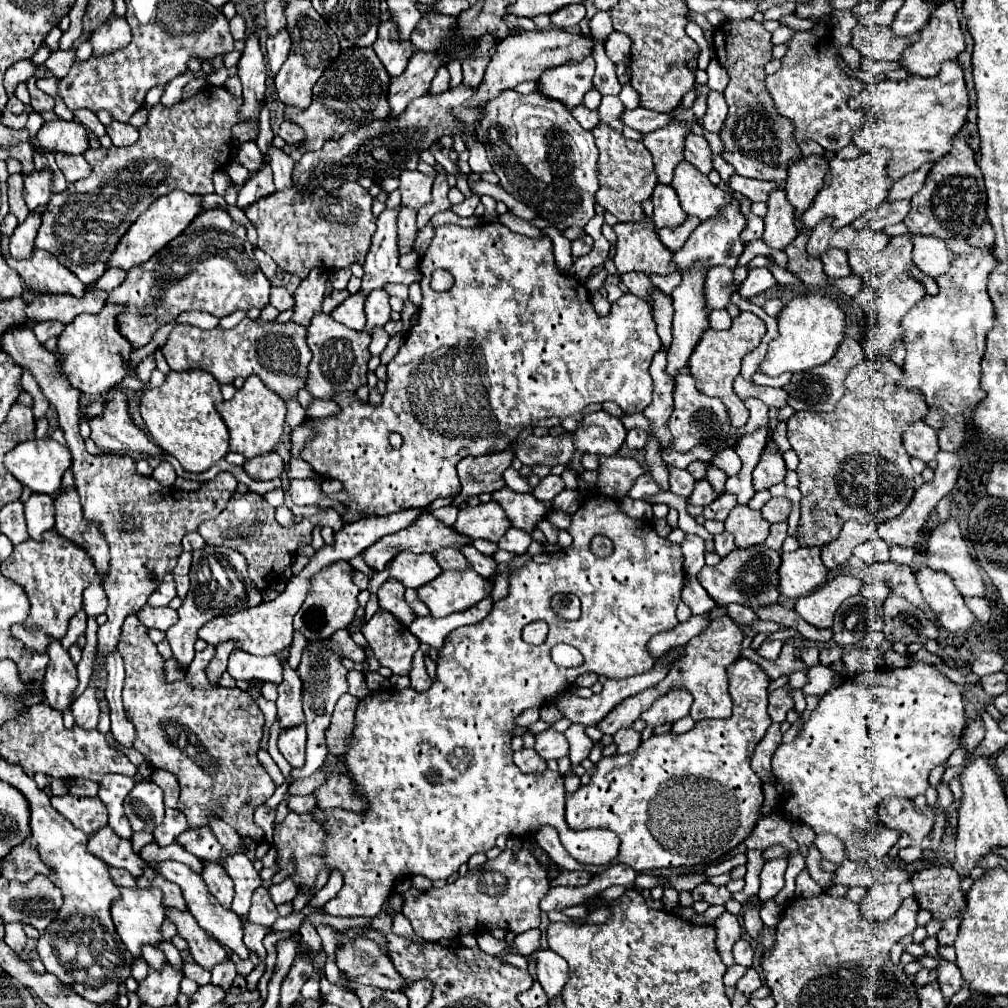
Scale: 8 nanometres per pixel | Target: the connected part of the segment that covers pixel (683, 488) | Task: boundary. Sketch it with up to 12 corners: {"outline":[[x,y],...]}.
{"outline":[[670,465],[670,491],[688,499],[694,477]]}

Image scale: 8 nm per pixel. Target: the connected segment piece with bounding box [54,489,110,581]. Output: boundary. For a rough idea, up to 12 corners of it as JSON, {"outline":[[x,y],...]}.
{"outline":[[76,489],[54,501],[56,531],[82,547],[106,581],[108,543],[82,519]]}

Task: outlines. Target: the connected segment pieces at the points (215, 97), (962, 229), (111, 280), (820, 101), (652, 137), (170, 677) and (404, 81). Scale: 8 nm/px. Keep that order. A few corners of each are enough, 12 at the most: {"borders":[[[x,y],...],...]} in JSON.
{"borders":[[[240,99],[150,109],[130,147],[82,153],[36,249],[92,285],[156,197],[214,193]],[[954,139],[912,197],[912,235],[964,239],[986,221],[974,151]],[[108,269],[94,289],[112,293],[126,277],[122,269]],[[808,31],[766,77],[794,139],[838,151],[866,121],[848,99],[866,83]],[[684,125],[642,137],[658,183],[668,185],[684,159]],[[174,658],[164,663],[166,683],[180,680],[178,664]],[[416,51],[390,79],[390,115],[426,95],[444,55]]]}

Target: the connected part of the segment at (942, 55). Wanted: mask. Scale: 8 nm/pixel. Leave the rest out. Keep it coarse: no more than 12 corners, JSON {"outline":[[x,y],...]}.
{"outline":[[956,7],[934,9],[900,65],[934,77],[964,49]]}

